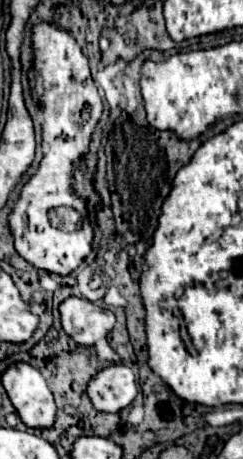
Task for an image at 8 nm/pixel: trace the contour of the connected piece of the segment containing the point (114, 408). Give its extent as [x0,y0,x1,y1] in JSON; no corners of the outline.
[87,365,137,413]

